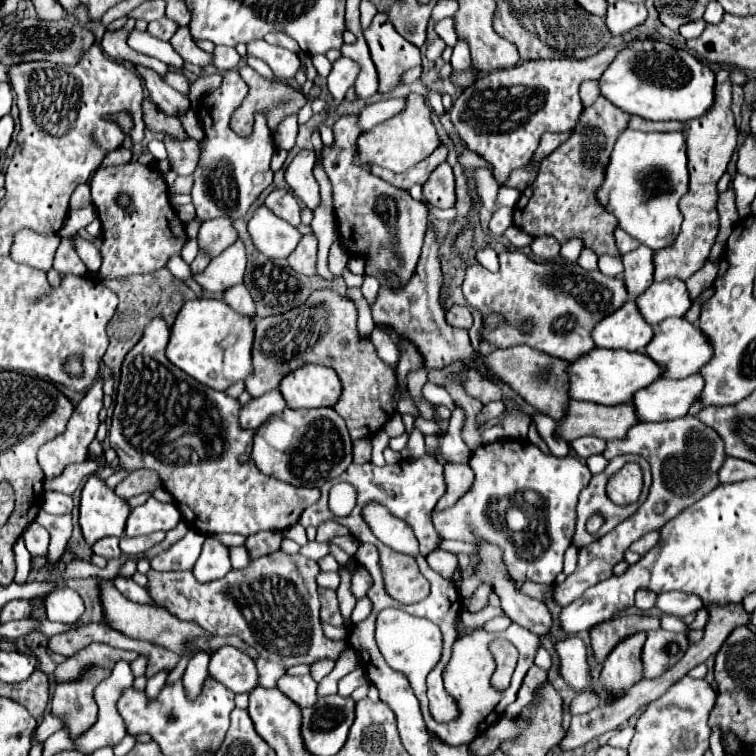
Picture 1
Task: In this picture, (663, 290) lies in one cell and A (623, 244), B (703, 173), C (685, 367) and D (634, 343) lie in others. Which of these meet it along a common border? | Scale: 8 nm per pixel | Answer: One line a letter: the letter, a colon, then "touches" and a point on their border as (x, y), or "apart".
A: apart
B: touches (670, 277)
C: touches (669, 317)
D: touches (641, 315)

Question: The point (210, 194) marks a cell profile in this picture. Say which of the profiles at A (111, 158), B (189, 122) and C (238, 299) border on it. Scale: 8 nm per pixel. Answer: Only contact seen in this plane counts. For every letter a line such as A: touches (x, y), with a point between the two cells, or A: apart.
A: apart
B: touches (201, 126)
C: apart

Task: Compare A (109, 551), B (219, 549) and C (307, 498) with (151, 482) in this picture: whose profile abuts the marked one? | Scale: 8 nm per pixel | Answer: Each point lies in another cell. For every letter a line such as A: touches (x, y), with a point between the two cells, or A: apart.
A: apart
B: apart
C: touches (140, 469)

